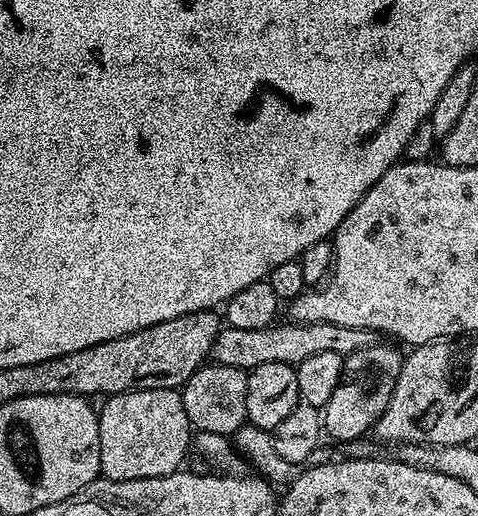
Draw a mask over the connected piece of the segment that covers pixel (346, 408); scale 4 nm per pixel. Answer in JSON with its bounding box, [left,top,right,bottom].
[321,343,403,441]

